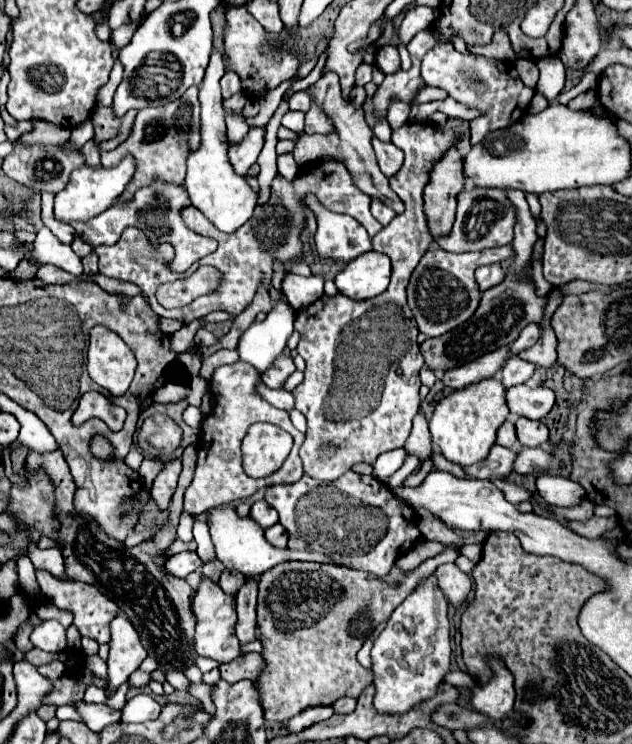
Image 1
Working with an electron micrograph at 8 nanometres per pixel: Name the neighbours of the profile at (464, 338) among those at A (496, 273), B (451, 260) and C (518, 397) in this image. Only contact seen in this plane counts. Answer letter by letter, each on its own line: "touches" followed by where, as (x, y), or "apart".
A: touches (494, 285)
B: touches (462, 323)
C: apart

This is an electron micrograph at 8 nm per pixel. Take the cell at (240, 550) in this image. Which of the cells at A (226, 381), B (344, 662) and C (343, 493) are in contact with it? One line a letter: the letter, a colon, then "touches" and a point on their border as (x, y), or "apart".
A: touches (219, 504)
B: touches (297, 560)
C: touches (315, 551)

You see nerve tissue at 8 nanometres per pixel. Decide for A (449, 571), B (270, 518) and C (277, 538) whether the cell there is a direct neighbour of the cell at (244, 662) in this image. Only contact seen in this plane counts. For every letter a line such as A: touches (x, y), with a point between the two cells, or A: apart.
A: apart
B: apart
C: apart

